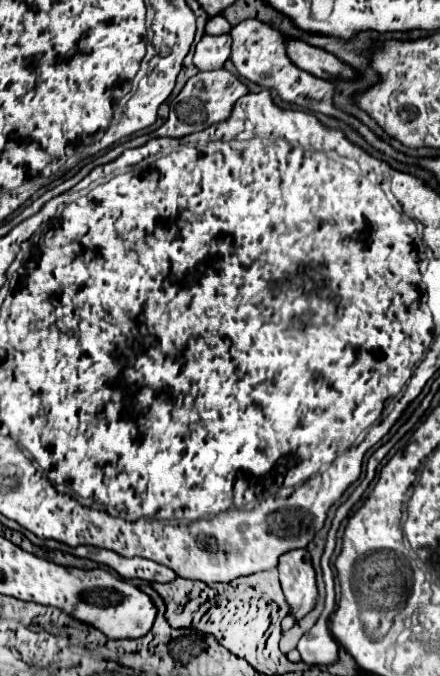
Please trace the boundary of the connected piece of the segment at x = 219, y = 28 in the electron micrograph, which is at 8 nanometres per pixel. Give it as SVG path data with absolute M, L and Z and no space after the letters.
M222 15L209 19L205 26L205 32L211 35L229 33L231 29L231 25Z

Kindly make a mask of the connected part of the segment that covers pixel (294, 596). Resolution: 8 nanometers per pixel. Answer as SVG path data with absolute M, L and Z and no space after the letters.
M298 548L282 554L278 570L290 610L296 614L296 620L300 620L306 612L312 610L318 596L310 552L306 548Z

